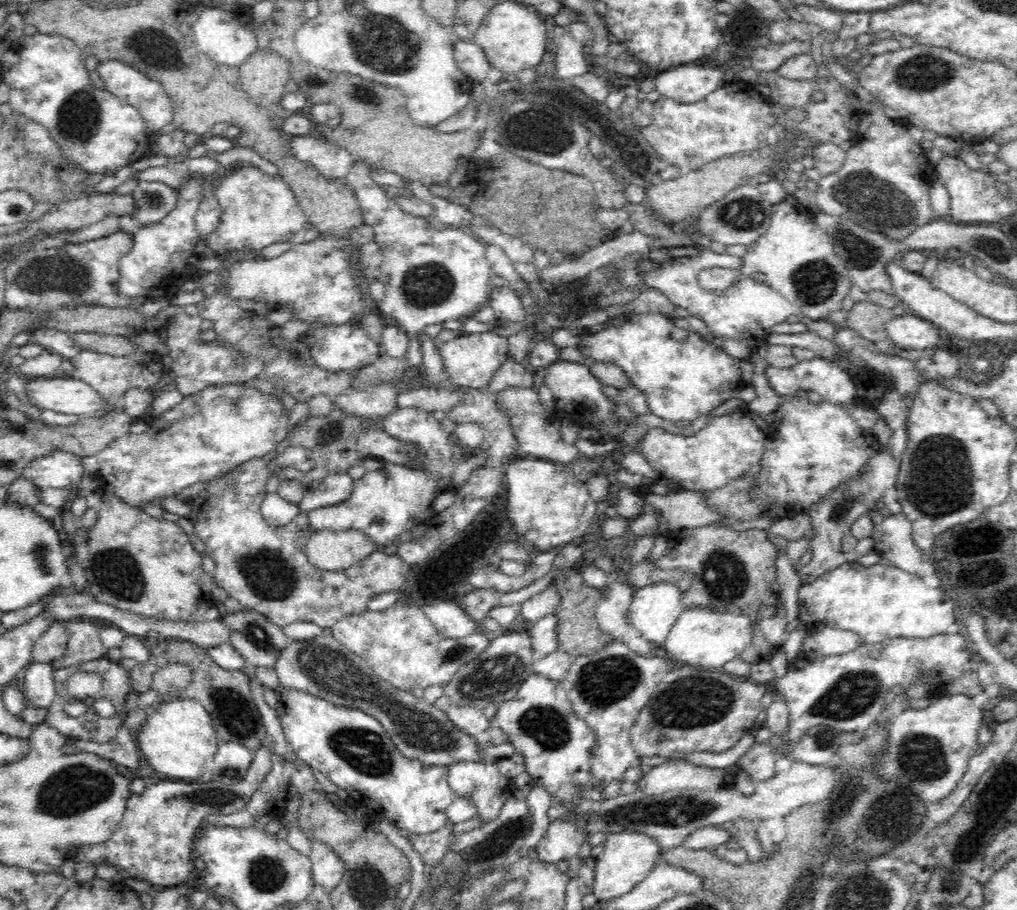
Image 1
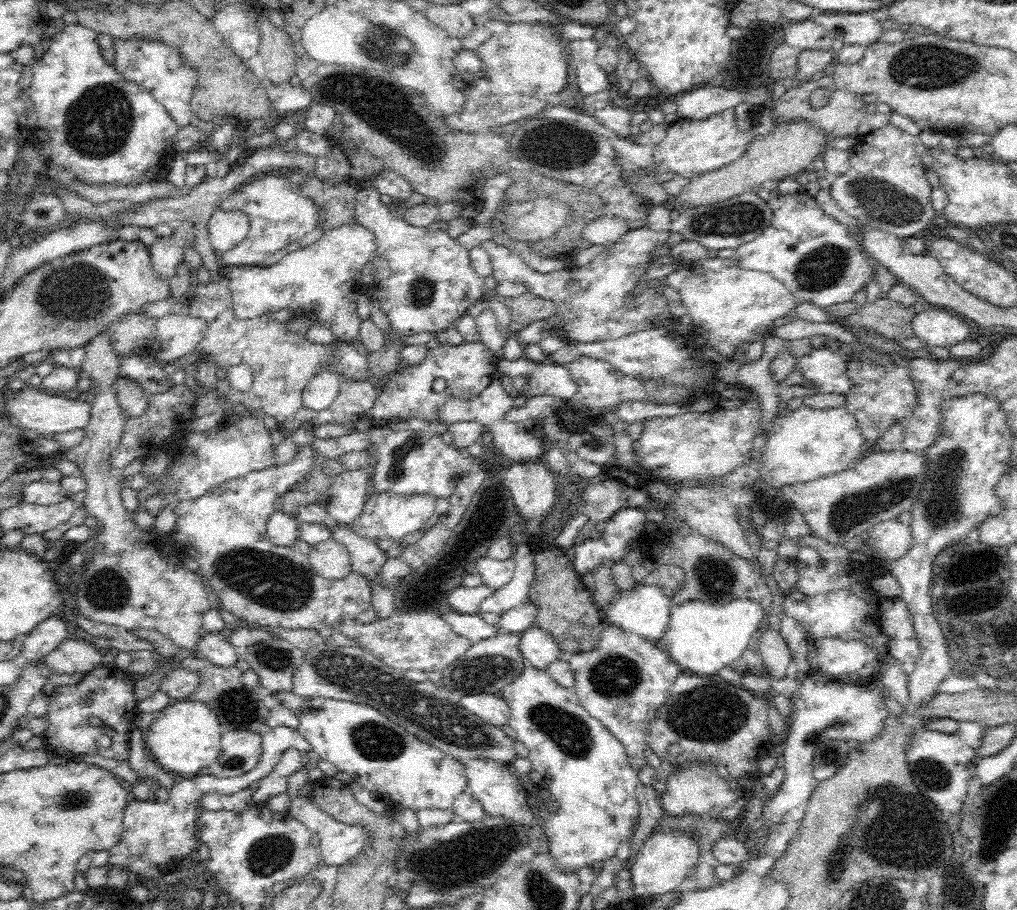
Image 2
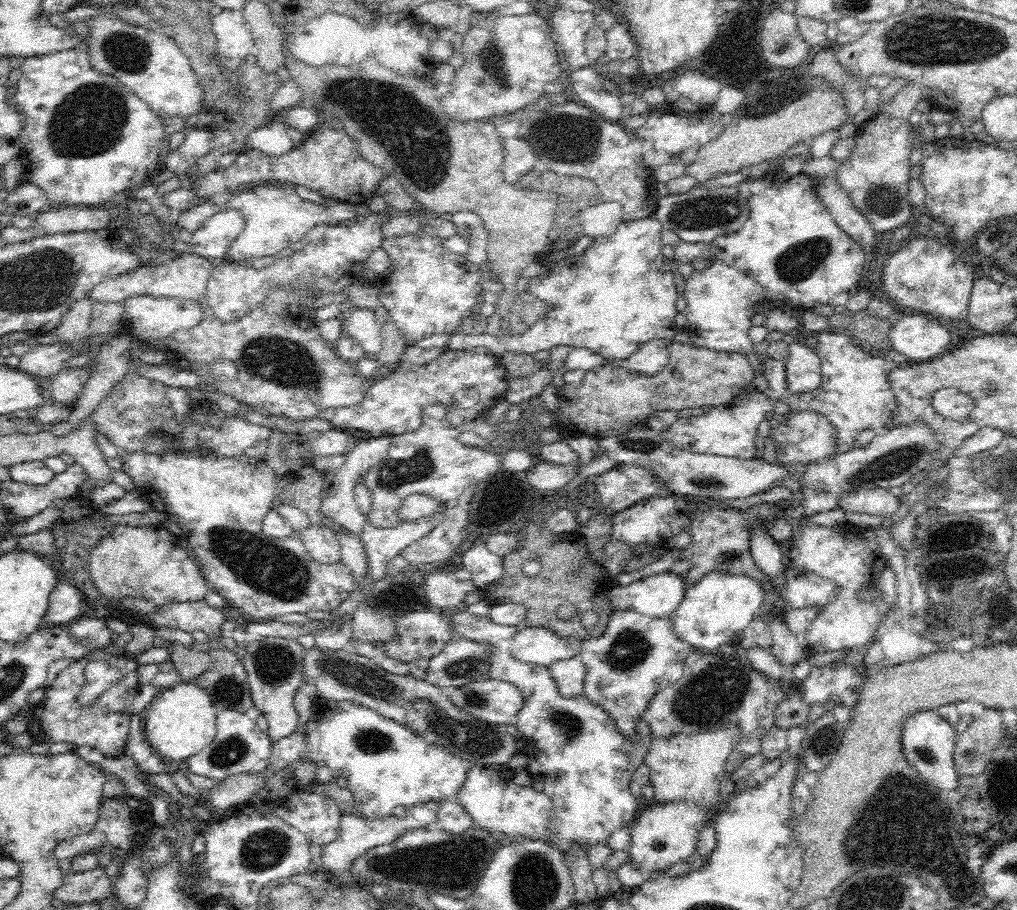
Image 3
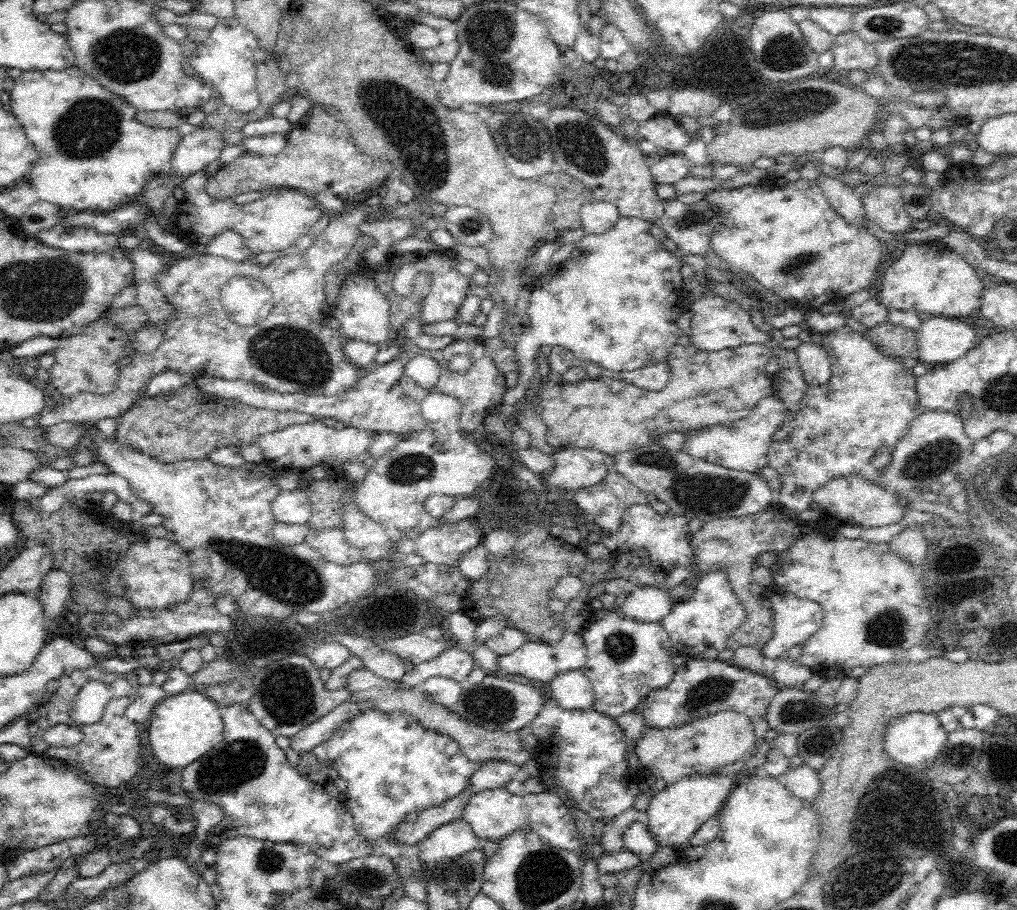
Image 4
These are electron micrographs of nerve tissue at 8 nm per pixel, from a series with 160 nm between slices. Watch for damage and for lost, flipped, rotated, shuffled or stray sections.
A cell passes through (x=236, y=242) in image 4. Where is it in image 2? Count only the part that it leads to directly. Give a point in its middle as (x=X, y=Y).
(x=225, y=231)

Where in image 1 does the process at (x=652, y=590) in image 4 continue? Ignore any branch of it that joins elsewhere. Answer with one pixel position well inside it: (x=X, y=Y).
(x=656, y=610)

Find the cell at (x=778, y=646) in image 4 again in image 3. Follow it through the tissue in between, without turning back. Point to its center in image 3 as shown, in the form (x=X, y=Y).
(x=804, y=590)

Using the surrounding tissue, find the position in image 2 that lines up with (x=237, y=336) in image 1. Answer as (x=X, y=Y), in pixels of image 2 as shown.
(x=237, y=350)

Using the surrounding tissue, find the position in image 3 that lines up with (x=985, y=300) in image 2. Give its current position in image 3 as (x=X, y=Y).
(x=952, y=306)

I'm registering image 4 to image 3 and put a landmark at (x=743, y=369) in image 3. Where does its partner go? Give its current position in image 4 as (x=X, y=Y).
(x=750, y=376)

